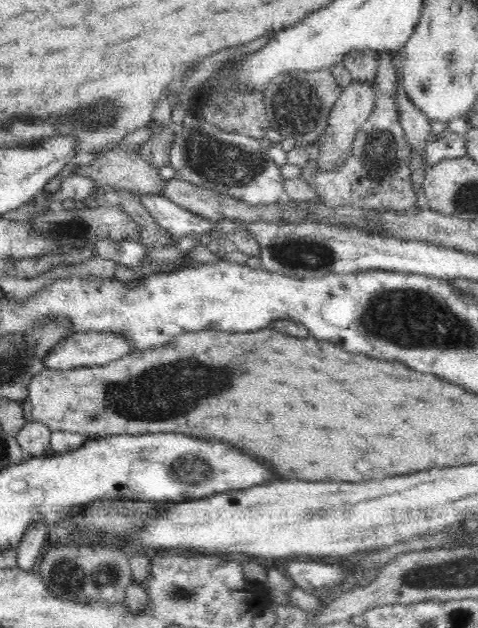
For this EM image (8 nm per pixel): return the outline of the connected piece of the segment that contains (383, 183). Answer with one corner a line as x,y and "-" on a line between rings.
379,94
373,112
374,118
365,122
360,128
354,143
352,144
351,156
343,165
335,167
332,171
317,171
314,166
316,149
319,148
319,141
315,141
307,147
309,158
307,166
302,168
305,182
316,190
319,199
330,208
341,206
355,206
369,211
405,211
414,208
418,202
418,195
411,183
411,147
408,146
403,127
400,126
399,111
396,107
396,100
393,97

